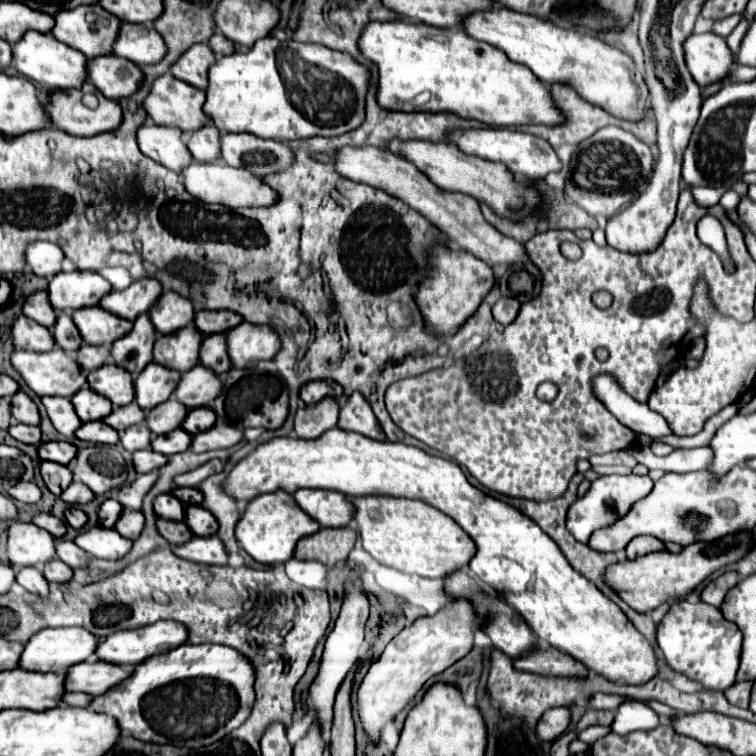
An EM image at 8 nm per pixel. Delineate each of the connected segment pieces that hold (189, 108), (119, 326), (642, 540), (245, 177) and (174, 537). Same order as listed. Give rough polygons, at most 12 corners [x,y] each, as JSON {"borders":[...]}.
{"borders":[[[158,76],[142,106],[182,132],[208,122],[204,90]],[[100,306],[74,310],[82,340],[108,346],[132,328]],[[636,536],[624,550],[626,558],[662,550],[654,536]],[[190,162],[186,192],[230,208],[276,200],[258,176],[222,162]],[[156,518],[156,530],[170,544],[184,544],[192,532],[180,520]]]}

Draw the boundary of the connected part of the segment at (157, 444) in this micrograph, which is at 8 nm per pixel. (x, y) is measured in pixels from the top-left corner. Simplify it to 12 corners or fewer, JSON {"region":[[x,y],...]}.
{"region":[[182,428],[156,436],[152,450],[164,456],[184,452],[192,436]]}

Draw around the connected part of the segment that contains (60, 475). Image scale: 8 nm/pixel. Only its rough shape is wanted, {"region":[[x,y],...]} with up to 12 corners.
{"region":[[40,462],[40,476],[56,496],[72,482],[70,468]]}

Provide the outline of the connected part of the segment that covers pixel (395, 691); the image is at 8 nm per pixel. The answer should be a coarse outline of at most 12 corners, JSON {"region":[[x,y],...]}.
{"region":[[450,602],[386,646],[358,686],[368,740],[460,658],[480,620]]}

